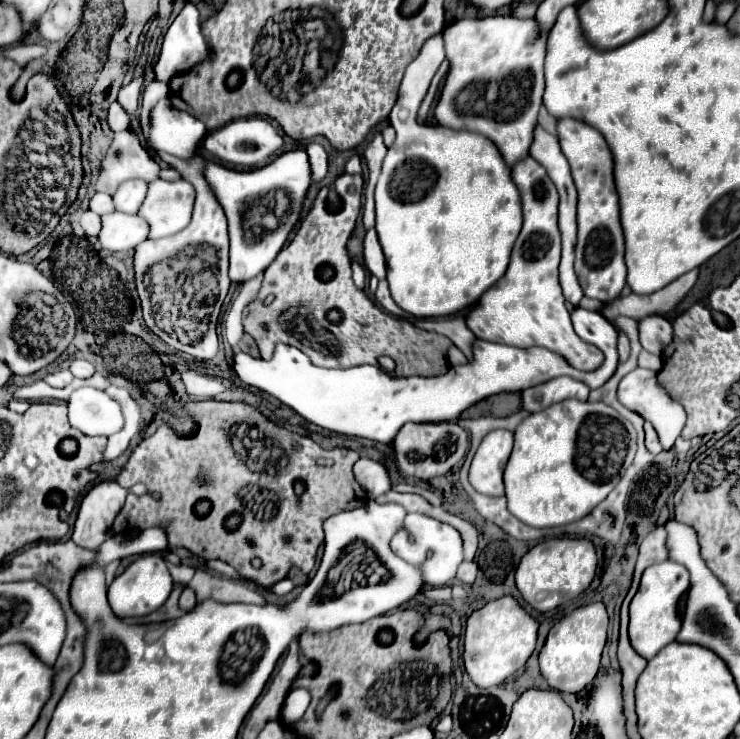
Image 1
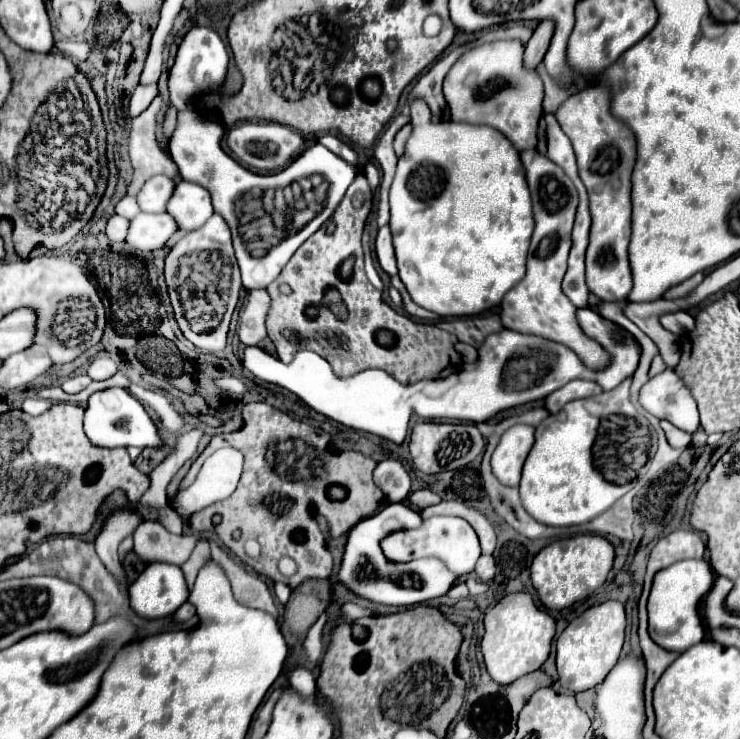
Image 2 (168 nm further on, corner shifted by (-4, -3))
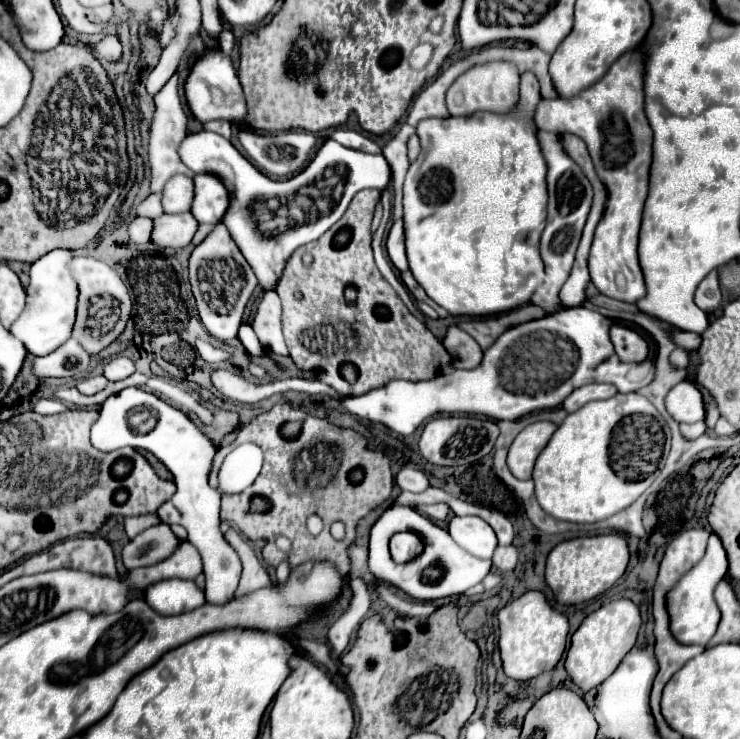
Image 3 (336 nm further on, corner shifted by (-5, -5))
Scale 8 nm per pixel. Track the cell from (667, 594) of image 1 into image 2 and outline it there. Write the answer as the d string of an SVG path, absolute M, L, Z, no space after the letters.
M705 558L703 560L681 560L655 574L651 594L647 600L649 636L653 638L653 642L657 642L663 650L683 652L689 646L705 638L705 628L699 616L699 602L709 592L713 578L715 578L715 572L711 570Z

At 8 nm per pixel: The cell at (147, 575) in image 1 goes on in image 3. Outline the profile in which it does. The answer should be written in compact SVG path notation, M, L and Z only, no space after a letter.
M162 580L144 592L146 602L160 614L184 614L206 604L204 592L192 580Z

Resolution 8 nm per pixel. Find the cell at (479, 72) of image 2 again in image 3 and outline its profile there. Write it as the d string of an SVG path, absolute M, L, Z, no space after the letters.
M488 62L464 72L446 92L446 106L450 116L470 116L474 112L510 112L518 102L516 66L510 62Z

